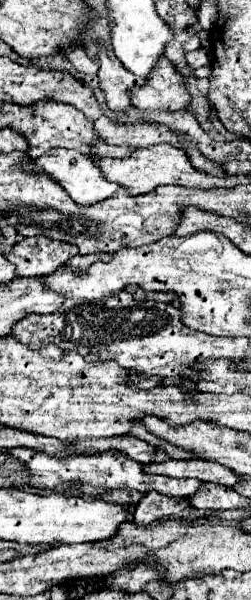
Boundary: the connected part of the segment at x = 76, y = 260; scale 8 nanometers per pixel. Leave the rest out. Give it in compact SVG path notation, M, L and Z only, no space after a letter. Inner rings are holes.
M98 251L98 253L92 253L92 255L76 255L64 265L68 265L70 269L88 269L88 265L92 265L92 261L96 261L96 257L112 257L112 253Z

